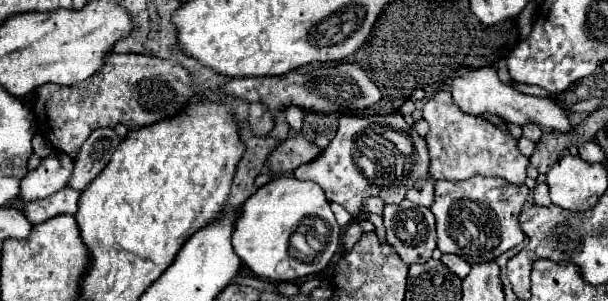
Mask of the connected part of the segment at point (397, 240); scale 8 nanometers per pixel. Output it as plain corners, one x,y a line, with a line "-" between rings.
410,200
384,206
384,226
388,244
410,264
424,264
436,248
436,226
430,208
416,206

